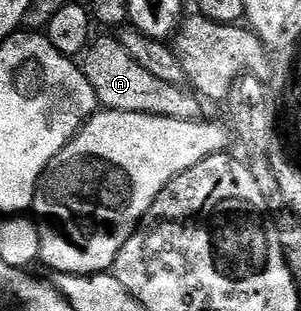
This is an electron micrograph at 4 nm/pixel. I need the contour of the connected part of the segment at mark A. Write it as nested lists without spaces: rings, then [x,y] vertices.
[[[116,36],[93,37],[84,49],[78,65],[86,80],[90,80],[90,88],[94,88],[97,103],[105,110],[157,114],[163,118],[177,118],[187,122],[195,122],[203,115],[200,113],[203,112],[205,103],[199,94],[183,85],[166,84],[153,73],[146,72],[141,64],[131,58]]]

